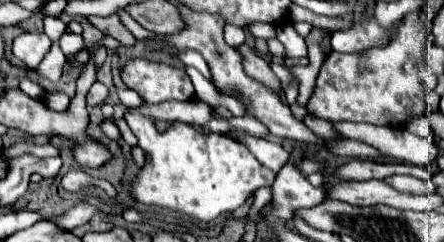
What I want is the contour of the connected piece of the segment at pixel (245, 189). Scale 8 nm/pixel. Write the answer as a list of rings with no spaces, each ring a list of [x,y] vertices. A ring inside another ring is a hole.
[[[130,110],[124,112],[124,120],[128,122],[130,130],[138,138],[138,146],[146,152],[146,164],[138,170],[138,174],[130,182],[132,198],[140,204],[178,210],[180,214],[188,214],[202,222],[212,222],[214,218],[218,218],[226,212],[238,210],[250,192],[258,190],[260,186],[272,186],[272,182],[276,178],[276,174],[272,170],[268,170],[266,166],[262,166],[244,144],[230,140],[224,134],[208,134],[206,136],[184,122],[172,122],[172,126],[168,130],[160,132],[160,130],[156,130],[152,120],[148,120],[140,114],[134,114]]]

